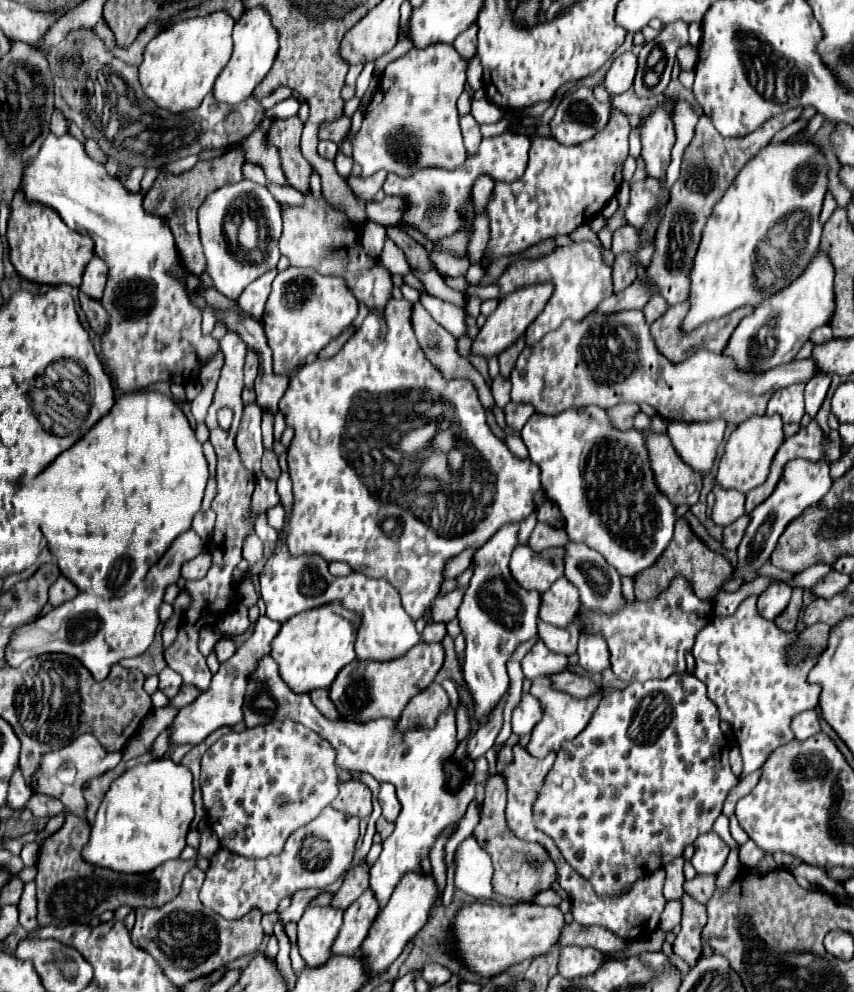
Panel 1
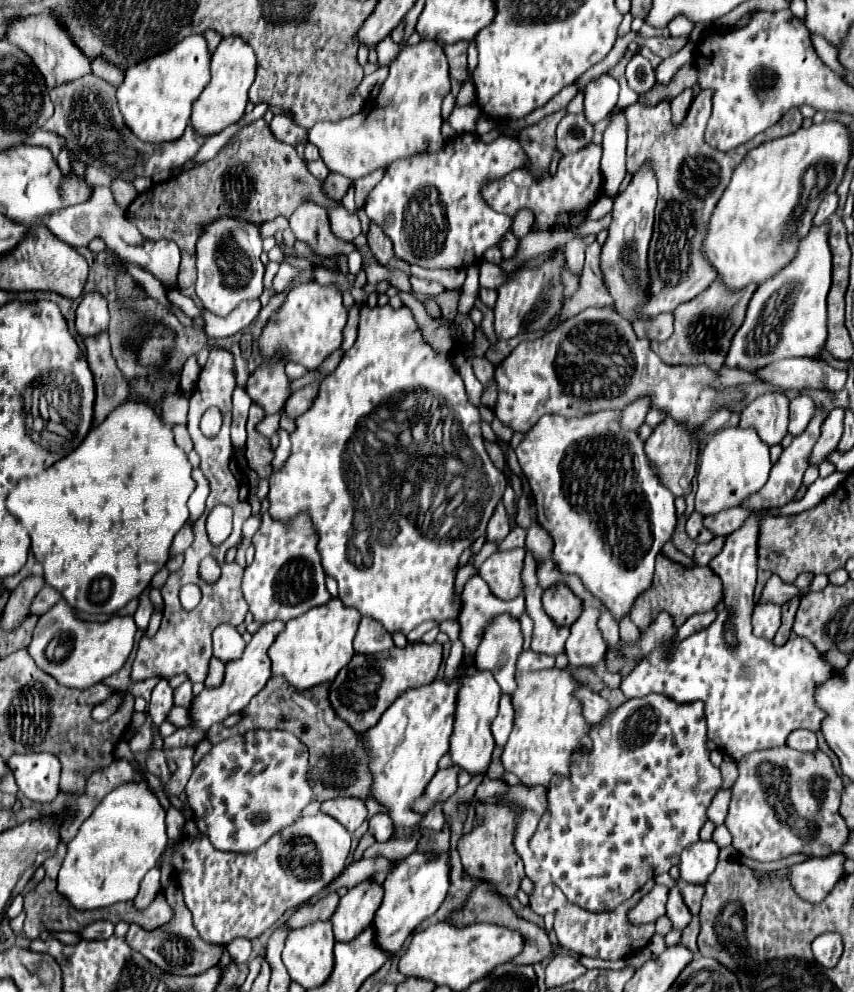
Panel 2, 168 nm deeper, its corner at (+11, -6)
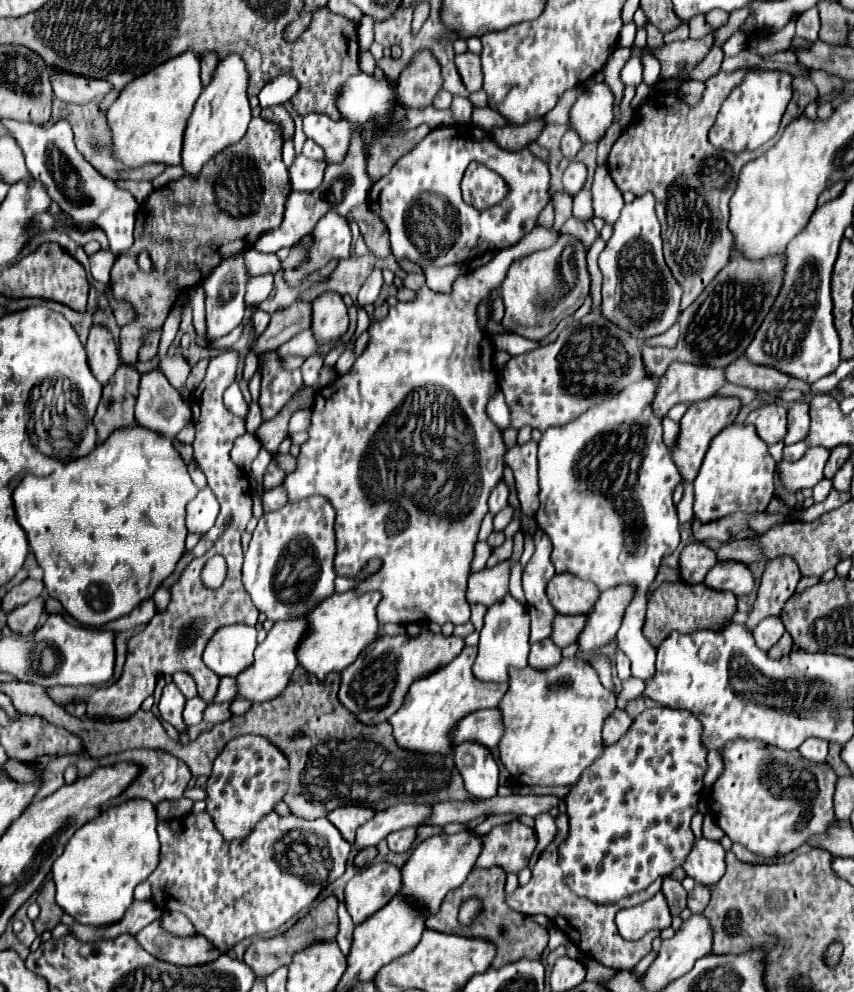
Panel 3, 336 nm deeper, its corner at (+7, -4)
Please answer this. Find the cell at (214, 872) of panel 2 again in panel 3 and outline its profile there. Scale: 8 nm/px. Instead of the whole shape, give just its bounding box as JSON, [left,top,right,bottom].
[135,811,351,953]

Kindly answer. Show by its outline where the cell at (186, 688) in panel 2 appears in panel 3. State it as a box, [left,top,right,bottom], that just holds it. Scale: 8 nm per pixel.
[173,673,197,699]

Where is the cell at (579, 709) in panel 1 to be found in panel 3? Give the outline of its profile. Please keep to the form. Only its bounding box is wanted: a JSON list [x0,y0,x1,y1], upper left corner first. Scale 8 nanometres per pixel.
[499,659,615,785]

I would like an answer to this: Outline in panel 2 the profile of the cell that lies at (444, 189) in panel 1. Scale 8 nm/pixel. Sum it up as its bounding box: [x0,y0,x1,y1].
[365,133,527,269]

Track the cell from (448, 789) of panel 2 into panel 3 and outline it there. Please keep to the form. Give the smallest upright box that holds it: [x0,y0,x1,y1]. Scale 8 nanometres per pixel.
[355,803,433,849]

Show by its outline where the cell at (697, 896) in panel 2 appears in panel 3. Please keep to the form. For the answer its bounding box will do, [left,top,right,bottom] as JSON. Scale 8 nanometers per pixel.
[687,885,709,913]

